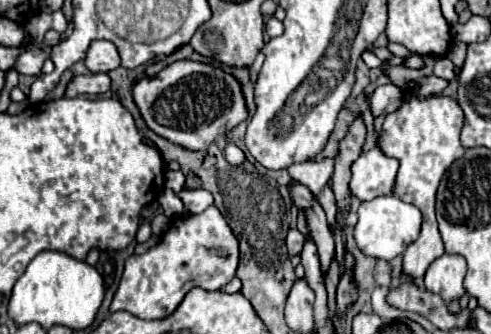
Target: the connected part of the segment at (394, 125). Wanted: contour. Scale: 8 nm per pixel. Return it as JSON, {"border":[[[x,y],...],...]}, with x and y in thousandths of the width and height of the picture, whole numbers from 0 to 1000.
{"border":[[[831,272],[819,296],[819,314],[802,332],[790,338],[778,374],[778,398],[770,404],[770,446],[786,464],[786,470],[802,470],[815,482],[811,500],[811,524],[807,524],[807,548],[802,548],[802,584],[827,608],[839,608],[855,626],[859,638],[859,686],[855,686],[855,710],[831,734],[831,746],[823,751],[823,817],[835,823],[839,835],[859,829],[864,811],[872,805],[872,787],[880,787],[880,775],[892,775],[896,763],[904,763],[904,728],[892,692],[892,662],[888,662],[888,638],[884,638],[884,608],[888,608],[888,566],[892,548],[900,536],[900,524],[908,518],[908,506],[945,464],[945,440],[937,428],[937,392],[945,374],[945,332],[937,326],[937,314],[929,308],[929,296],[921,290],[904,290],[904,284],[880,284],[868,296],[855,296],[843,272]]]}

